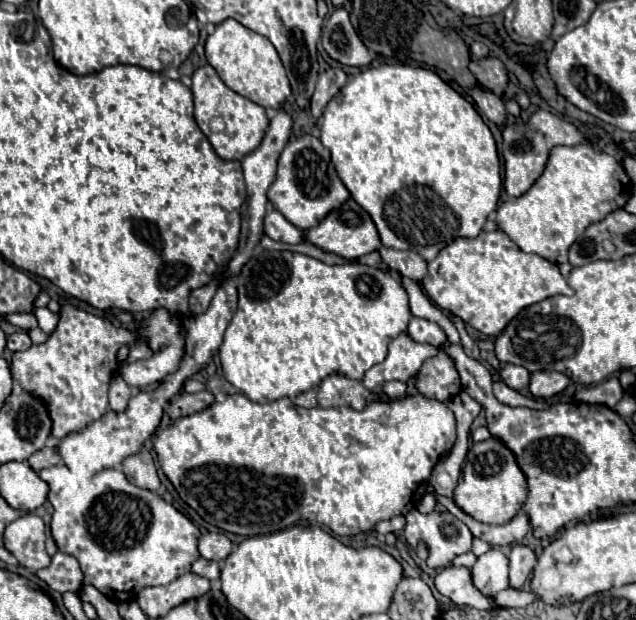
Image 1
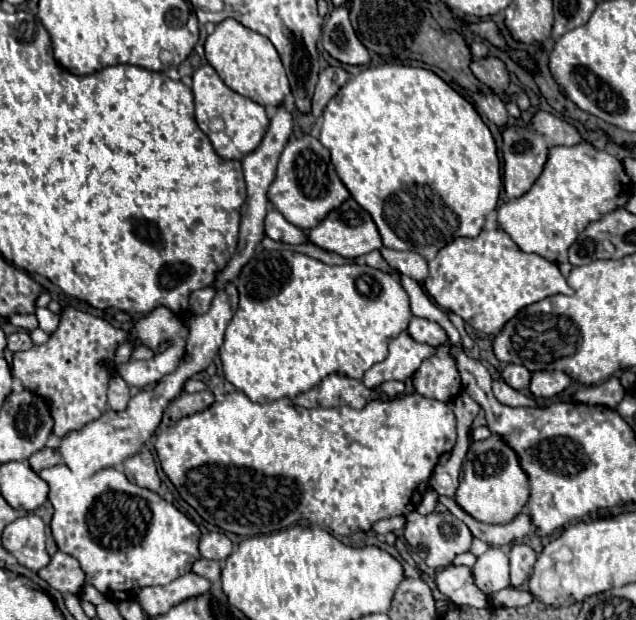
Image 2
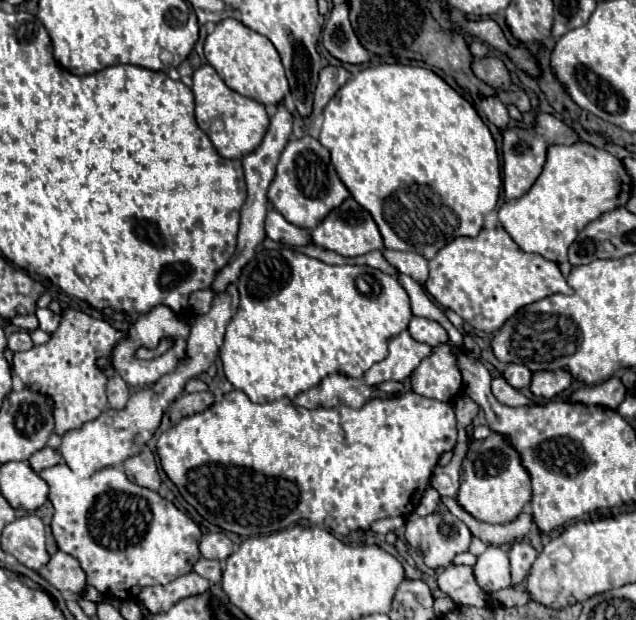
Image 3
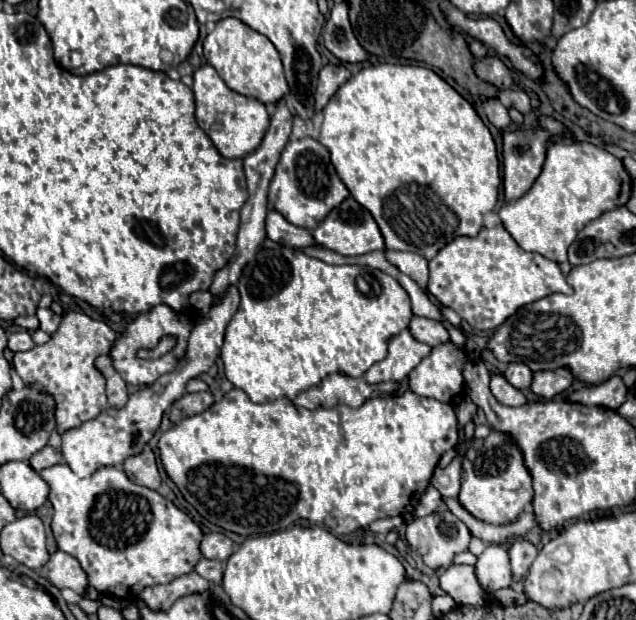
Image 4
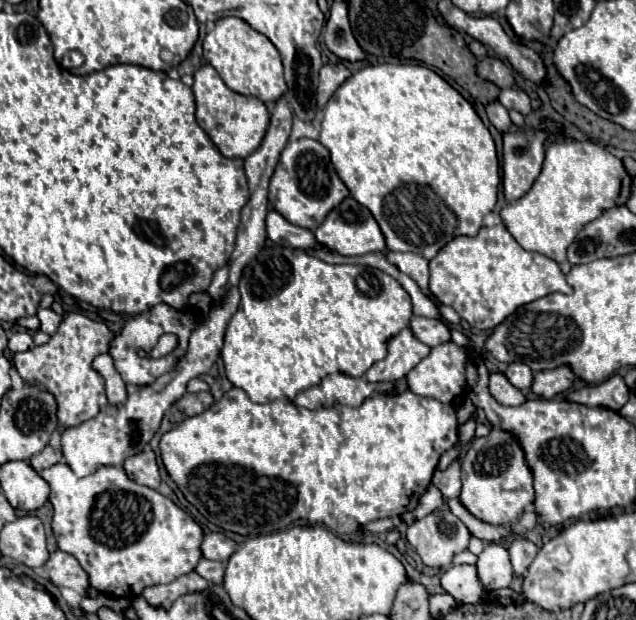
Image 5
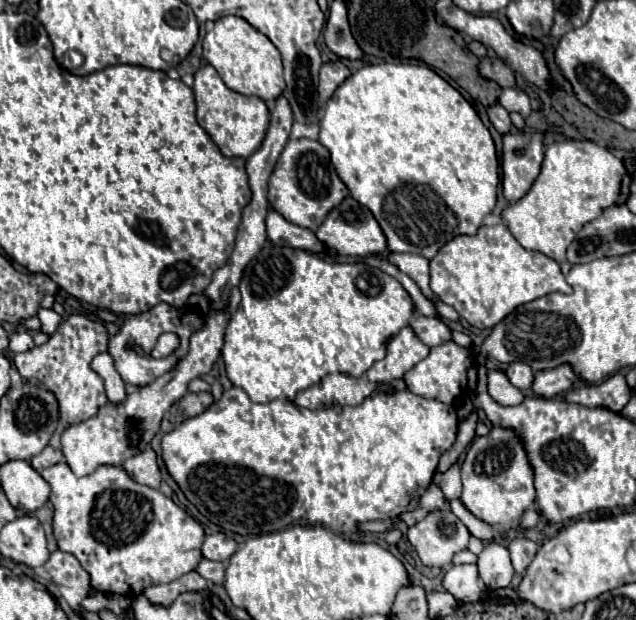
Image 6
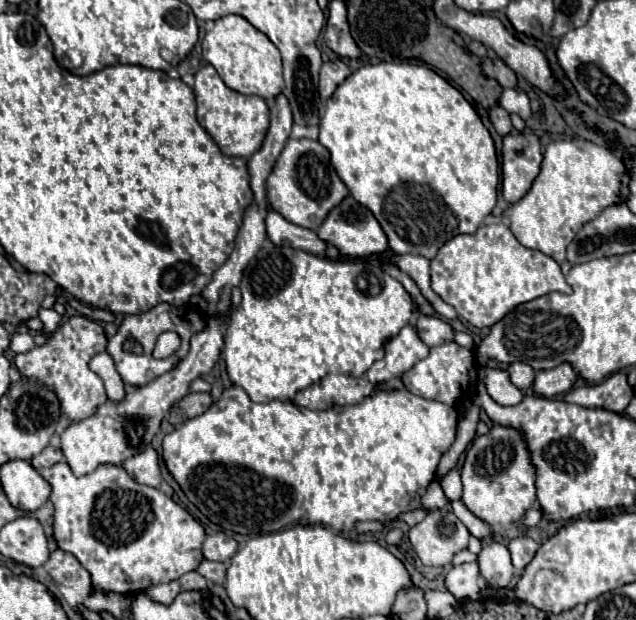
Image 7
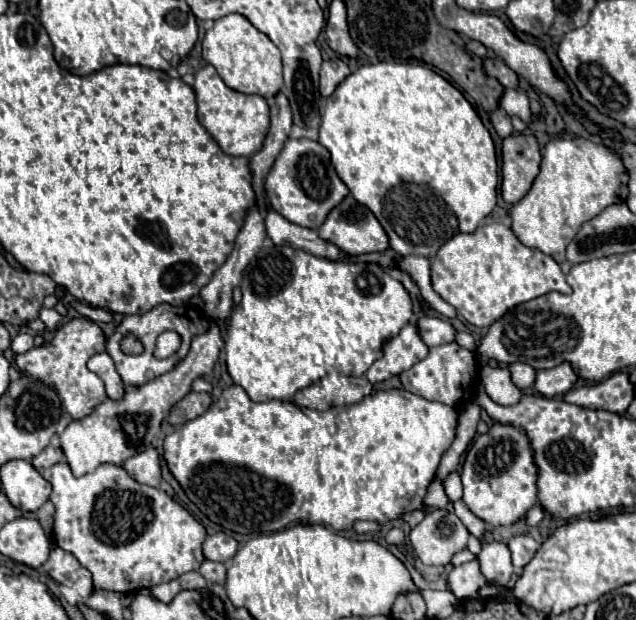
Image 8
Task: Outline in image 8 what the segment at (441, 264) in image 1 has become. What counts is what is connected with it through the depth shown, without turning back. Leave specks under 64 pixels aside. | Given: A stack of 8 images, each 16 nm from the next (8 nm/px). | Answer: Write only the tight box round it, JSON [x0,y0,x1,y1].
[432,222,572,326]

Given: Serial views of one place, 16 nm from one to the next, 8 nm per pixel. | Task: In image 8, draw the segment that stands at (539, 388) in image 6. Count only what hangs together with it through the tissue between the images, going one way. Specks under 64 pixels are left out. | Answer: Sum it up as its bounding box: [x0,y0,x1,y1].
[534,364,578,398]

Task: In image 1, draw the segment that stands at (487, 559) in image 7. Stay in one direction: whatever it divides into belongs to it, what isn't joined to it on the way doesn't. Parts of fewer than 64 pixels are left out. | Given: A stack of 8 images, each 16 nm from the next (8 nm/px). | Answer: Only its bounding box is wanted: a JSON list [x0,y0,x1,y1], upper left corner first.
[472,548,508,596]

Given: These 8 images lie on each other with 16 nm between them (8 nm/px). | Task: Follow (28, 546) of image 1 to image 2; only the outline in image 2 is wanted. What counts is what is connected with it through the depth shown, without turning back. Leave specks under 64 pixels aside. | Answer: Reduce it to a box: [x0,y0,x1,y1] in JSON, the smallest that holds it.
[2,514,50,570]

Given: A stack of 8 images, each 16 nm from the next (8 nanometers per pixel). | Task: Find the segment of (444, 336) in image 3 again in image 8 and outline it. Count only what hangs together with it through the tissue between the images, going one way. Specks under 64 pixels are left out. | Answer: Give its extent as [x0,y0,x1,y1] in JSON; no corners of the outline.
[418,318,456,346]

